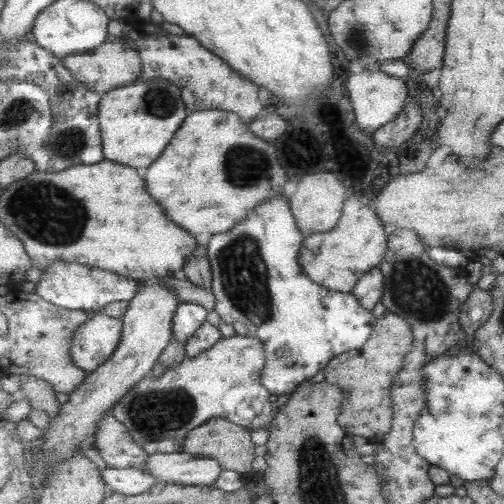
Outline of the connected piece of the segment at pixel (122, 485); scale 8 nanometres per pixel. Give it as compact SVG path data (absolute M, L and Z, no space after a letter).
M106 468L102 475L113 493L127 496L148 492L159 481L153 473L138 468Z

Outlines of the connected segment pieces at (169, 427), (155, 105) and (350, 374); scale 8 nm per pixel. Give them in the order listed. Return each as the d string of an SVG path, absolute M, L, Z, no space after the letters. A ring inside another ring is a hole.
M237 334L223 337L213 348L197 357L185 357L161 377L145 378L111 413L127 426L150 456L161 452L183 453L189 432L215 417L251 430L266 428L280 411L261 381L267 358L265 344L259 338Z
M139 78L132 85L109 91L103 95L99 111L105 159L148 169L167 150L190 114L177 84L163 78Z
M385 312L378 317L373 334L365 346L336 356L323 371L325 382L335 384L349 392L340 414L340 424L353 435L379 436L393 430L396 401L393 400L393 383L405 367L405 359L413 350L412 325L405 317Z

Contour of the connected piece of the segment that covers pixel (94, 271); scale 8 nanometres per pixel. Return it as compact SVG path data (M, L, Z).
M58 261L43 271L40 280L36 283L36 293L51 304L68 310L103 312L109 304L133 301L140 284L131 277L121 274L88 265Z

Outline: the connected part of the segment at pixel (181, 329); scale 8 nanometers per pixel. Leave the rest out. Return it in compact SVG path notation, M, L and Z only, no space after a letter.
M182 303L173 318L173 338L181 343L189 342L205 324L208 310L203 305Z

